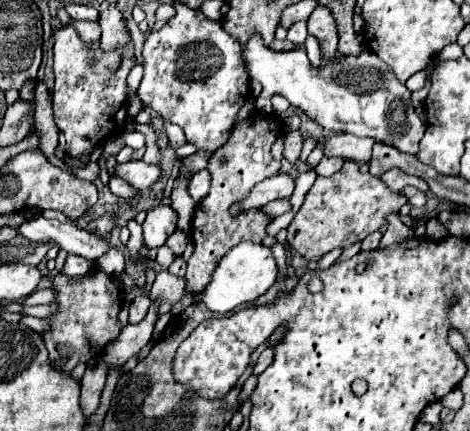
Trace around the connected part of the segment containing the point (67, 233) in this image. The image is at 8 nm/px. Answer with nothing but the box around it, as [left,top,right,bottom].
[18,216,108,260]

